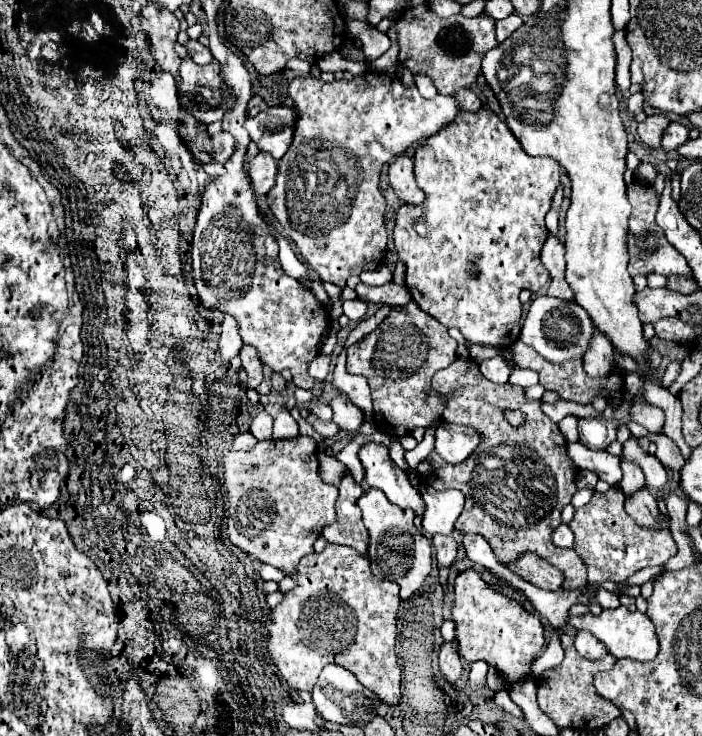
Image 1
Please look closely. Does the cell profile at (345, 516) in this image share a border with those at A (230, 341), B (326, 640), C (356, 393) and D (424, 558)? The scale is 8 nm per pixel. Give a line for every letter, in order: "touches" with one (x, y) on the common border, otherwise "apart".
A: apart
B: touches (349, 546)
C: apart
D: touches (362, 520)

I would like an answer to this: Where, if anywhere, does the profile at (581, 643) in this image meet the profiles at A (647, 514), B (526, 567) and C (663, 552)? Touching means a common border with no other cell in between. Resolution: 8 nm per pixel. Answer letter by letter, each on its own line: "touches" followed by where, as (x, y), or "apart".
A: apart
B: apart
C: apart

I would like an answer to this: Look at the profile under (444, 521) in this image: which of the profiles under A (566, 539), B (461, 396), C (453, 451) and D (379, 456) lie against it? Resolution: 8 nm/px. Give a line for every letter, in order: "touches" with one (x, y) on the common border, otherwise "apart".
A: apart
B: touches (447, 489)
C: apart
D: touches (424, 502)

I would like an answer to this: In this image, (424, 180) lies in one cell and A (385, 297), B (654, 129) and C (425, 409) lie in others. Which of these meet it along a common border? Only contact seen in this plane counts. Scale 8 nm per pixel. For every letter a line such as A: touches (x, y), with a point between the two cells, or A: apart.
A: touches (408, 292)
B: apart
C: touches (428, 314)

